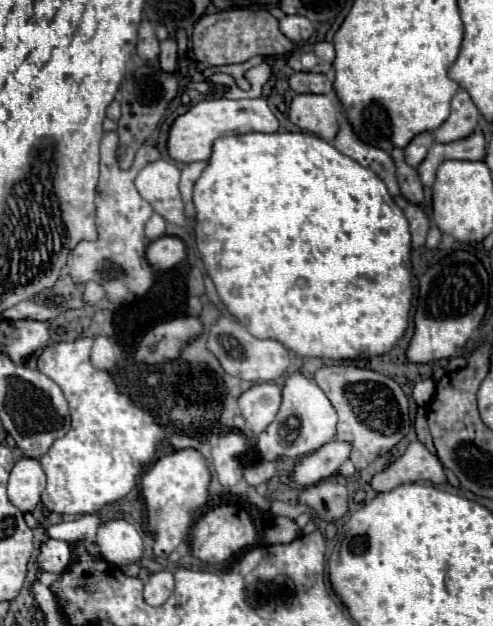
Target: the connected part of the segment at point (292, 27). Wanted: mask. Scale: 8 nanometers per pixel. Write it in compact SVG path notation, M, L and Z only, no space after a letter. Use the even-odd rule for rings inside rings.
M284 16L280 20L280 30L284 36L288 36L296 44L306 42L314 32L312 22L308 18L302 18L302 16Z

